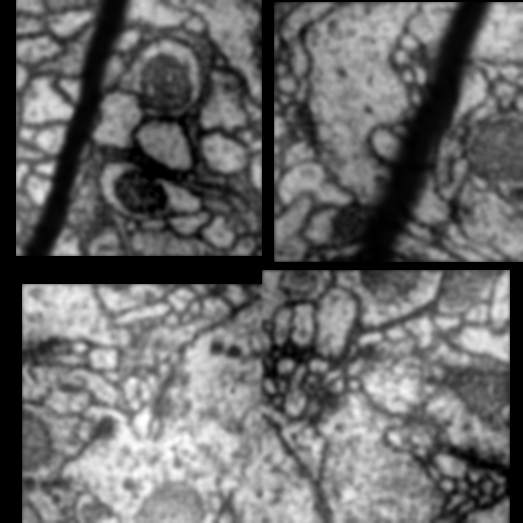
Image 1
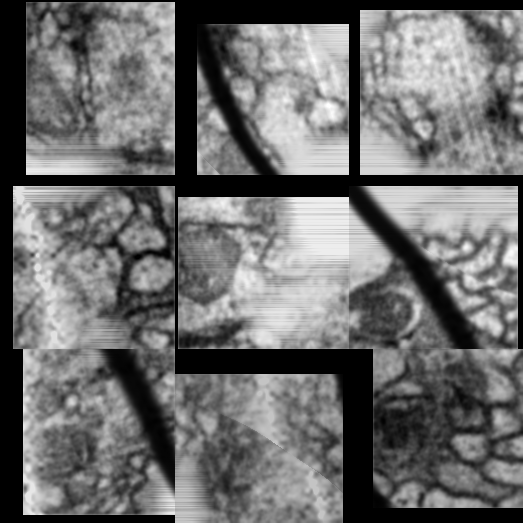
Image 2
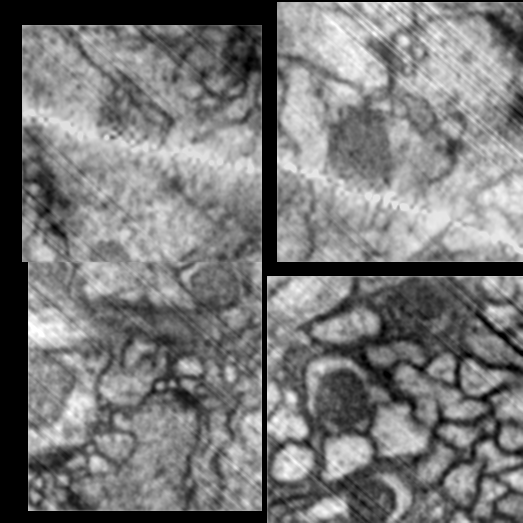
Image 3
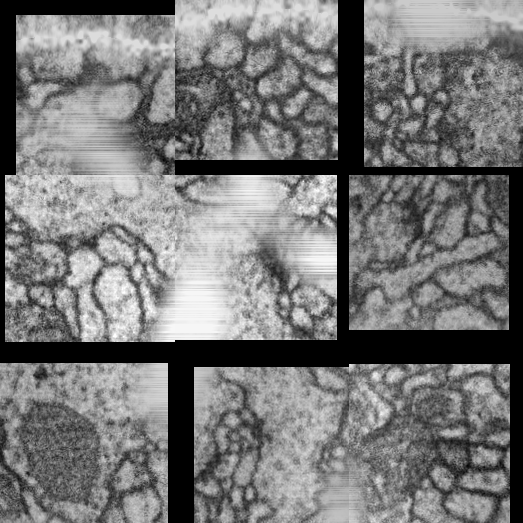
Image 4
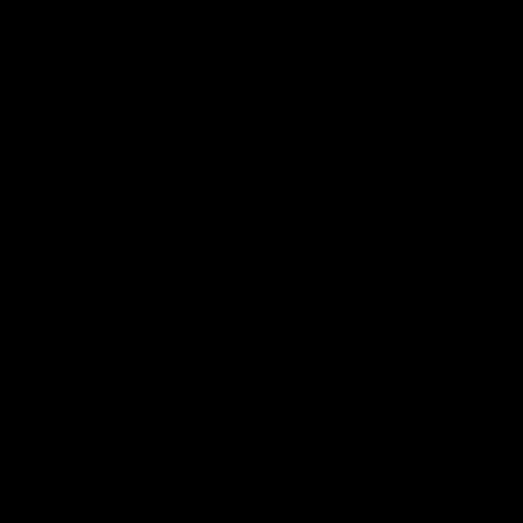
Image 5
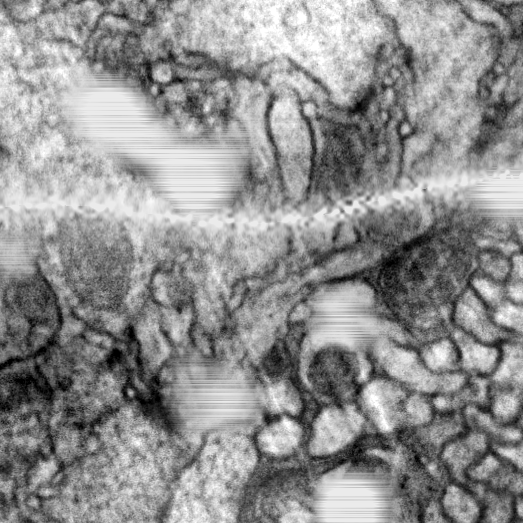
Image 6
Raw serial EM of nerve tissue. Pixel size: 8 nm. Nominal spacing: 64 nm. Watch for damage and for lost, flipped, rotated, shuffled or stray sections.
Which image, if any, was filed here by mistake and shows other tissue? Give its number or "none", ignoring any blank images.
none

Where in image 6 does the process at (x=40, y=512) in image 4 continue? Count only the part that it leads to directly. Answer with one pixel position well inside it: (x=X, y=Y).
(x=71, y=327)

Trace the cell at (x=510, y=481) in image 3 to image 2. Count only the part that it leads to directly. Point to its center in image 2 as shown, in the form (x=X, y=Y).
(x=488, y=320)

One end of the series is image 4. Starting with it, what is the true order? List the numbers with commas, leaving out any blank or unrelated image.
4, 6, 1, 3, 2

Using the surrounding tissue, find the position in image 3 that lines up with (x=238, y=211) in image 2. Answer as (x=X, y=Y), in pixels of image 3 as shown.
(x=75, y=337)

